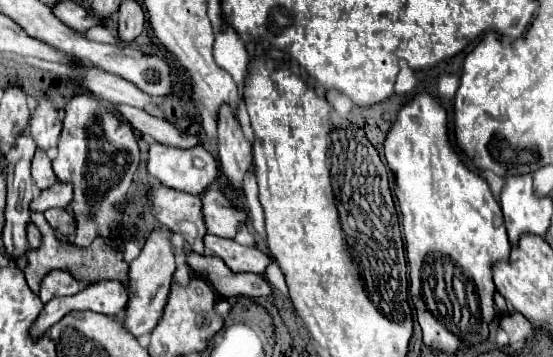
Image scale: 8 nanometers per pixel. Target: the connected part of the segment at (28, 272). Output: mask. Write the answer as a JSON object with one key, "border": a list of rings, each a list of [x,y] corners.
{"border":[[[38,211],[32,213],[32,223],[42,231],[42,247],[40,249],[32,249],[32,255],[28,255],[28,267],[24,267],[24,277],[28,287],[38,295],[40,283],[46,277],[46,271],[52,269],[68,269],[78,281],[86,281],[86,283],[94,283],[94,281],[104,281],[104,279],[118,279],[122,283],[128,281],[126,271],[128,271],[128,263],[122,257],[122,251],[118,249],[118,245],[110,239],[102,239],[98,237],[88,249],[76,249],[74,245],[64,245],[56,239],[54,229],[48,225],[46,217]]]}

